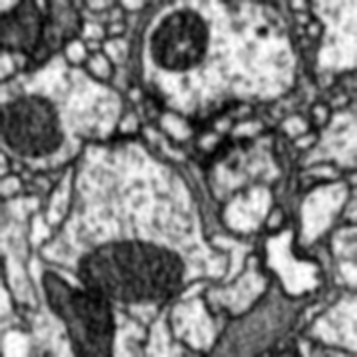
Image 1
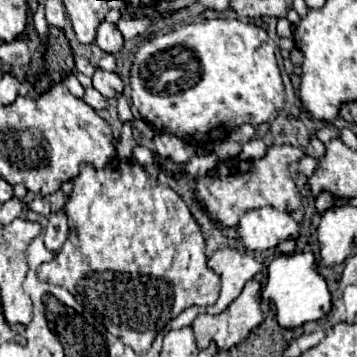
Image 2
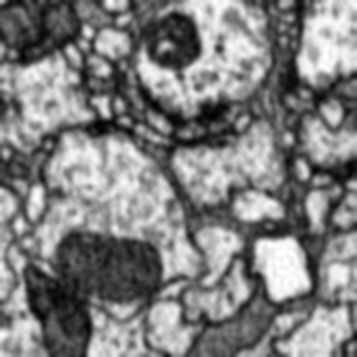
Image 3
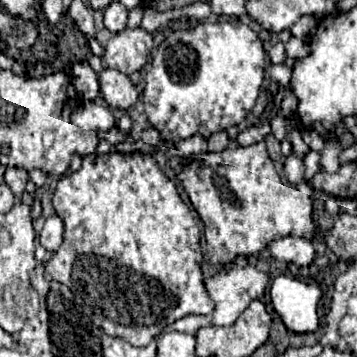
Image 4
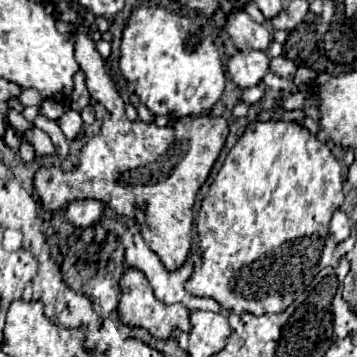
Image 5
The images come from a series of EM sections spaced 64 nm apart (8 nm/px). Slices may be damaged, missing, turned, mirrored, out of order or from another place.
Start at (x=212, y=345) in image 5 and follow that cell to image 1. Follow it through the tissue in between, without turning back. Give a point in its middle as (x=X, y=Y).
(x=192, y=323)

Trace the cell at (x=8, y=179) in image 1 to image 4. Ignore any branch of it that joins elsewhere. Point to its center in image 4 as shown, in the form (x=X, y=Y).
(x=1, y=199)

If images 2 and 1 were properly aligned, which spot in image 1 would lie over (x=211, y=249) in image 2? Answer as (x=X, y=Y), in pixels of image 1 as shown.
(x=209, y=233)

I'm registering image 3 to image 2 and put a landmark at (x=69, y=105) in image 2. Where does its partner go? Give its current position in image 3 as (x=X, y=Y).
(x=60, y=69)

